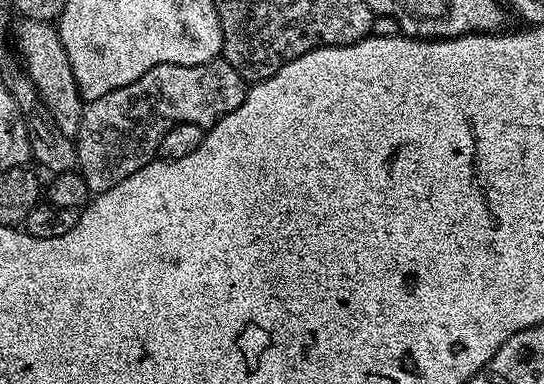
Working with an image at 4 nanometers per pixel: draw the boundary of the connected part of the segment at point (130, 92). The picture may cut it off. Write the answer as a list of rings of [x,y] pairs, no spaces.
[[[220,57],[204,65],[153,66],[136,81],[83,106],[76,136],[76,170],[84,177],[90,192],[104,193],[112,185],[120,185],[124,177],[132,177],[132,173],[153,163],[160,141],[172,125],[191,123],[209,129],[228,113],[240,109],[247,90],[246,79]]]

